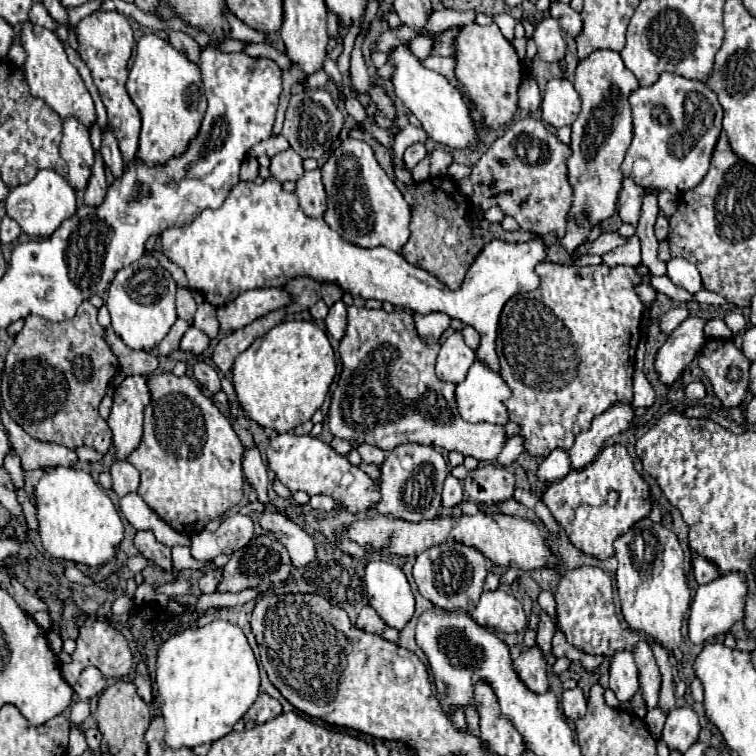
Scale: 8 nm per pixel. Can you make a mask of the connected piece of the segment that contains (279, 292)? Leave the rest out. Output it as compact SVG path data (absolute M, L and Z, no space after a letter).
M285 288L249 290L249 292L243 292L241 296L237 296L231 304L217 308L219 326L225 332L239 330L273 310L287 308L291 302L293 302L293 298Z

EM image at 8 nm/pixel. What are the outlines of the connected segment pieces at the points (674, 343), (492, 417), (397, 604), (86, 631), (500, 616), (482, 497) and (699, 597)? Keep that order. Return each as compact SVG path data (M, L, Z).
M689 316L685 322L681 322L679 328L671 332L667 342L659 348L655 360L655 370L659 372L661 382L675 382L689 366L693 356L701 350L701 346L705 346L705 324L705 318Z
M475 360L463 382L457 384L455 398L459 414L465 422L489 422L505 424L505 402L511 396L511 388L505 384L499 372Z
M373 560L365 566L369 604L387 626L401 630L413 616L415 598L403 570L391 562Z
M79 616L75 620L77 628L79 628L79 636L77 636L77 648L75 648L75 654L73 654L73 662L71 664L61 665L60 671L63 674L63 680L74 686L81 674L83 668L87 666L95 666L101 670L103 676L107 678L121 678L125 674L129 674L131 666L133 666L133 654L129 650L129 642L125 640L125 636L115 628L111 626L109 622L101 620L101 618L95 618L95 616Z
M499 588L481 594L479 604L471 612L471 618L485 628L495 628L507 634L527 628L527 618L521 602Z
M479 466L477 470L471 470L465 478L467 498L477 504L503 504L513 496L513 490L515 478L503 466Z
M727 574L719 576L717 580L703 584L697 588L695 598L691 602L691 616L689 616L689 640L693 644L707 644L709 640L729 632L729 628L743 618L743 602L747 594L747 582L743 574Z

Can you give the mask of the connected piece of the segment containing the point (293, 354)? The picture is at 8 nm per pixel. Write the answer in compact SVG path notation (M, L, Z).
M285 320L239 354L231 374L237 400L253 422L275 432L291 432L321 408L337 366L329 338L321 328L305 320Z

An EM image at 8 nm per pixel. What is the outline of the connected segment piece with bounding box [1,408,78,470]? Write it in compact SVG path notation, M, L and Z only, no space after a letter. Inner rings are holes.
M1 408L1 418L3 424L9 432L11 438L11 446L13 450L19 454L21 458L21 466L25 470L37 470L41 466L73 466L77 462L78 457L75 450L69 450L65 446L57 446L57 444L49 444L49 442L39 442L35 438L31 438L21 426L17 426L9 414Z

